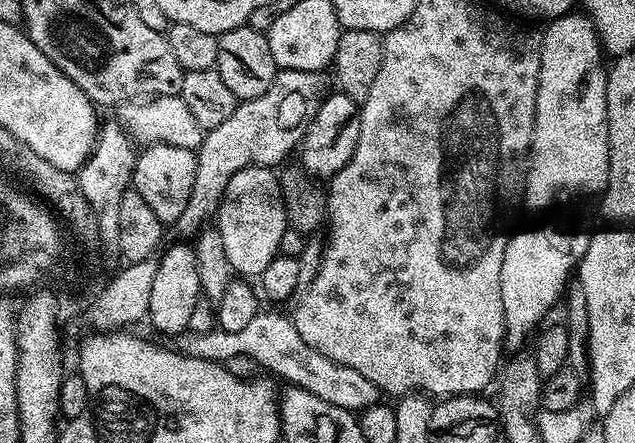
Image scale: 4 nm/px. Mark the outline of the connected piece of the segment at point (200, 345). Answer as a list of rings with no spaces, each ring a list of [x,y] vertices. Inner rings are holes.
[[[261,309],[246,327],[239,329],[239,333],[220,329],[207,333],[186,333],[176,336],[175,343],[176,350],[183,355],[209,359],[212,363],[222,365],[227,361],[227,357],[247,353],[247,357],[255,357],[258,368],[265,370],[266,367],[270,376],[278,380],[286,379],[286,384],[307,389],[307,393],[315,393],[315,397],[320,397],[322,401],[331,401],[331,405],[339,405],[339,409],[354,413],[375,406],[383,395],[375,381],[367,381],[363,373],[356,369],[347,369],[347,365],[339,365],[331,361],[331,357],[323,357],[319,349],[311,349],[311,345],[307,345],[307,341],[299,337],[299,329],[288,314],[279,315],[275,311]]]

